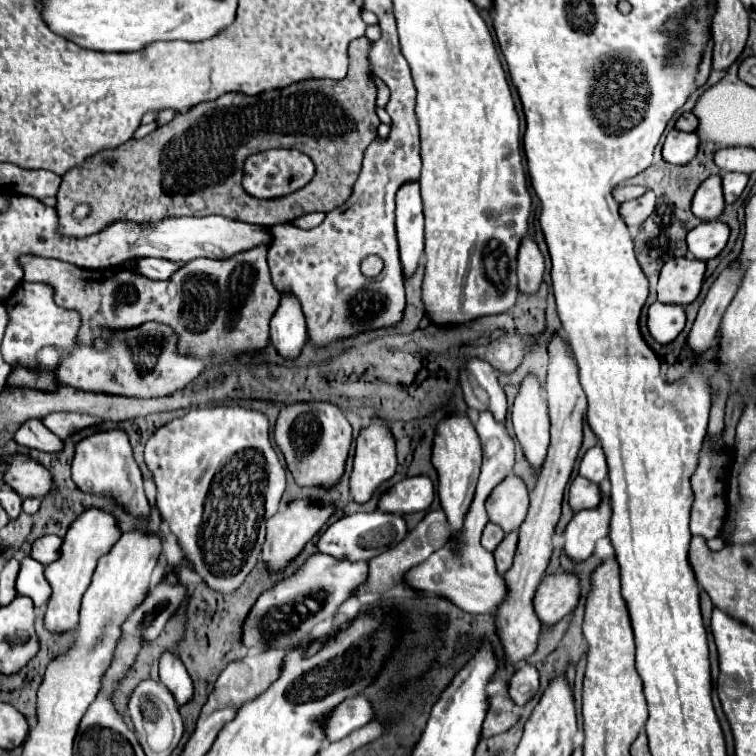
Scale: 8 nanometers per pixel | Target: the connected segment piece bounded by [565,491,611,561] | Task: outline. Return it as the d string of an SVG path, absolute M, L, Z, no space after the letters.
M601 491L601 503L595 509L579 511L573 515L565 529L565 551L571 559L583 561L587 559L595 543L609 533L609 517L611 505L605 491Z

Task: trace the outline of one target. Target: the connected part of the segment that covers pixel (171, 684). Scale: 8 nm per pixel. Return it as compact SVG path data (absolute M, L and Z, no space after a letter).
M165 651L159 659L159 681L175 695L179 705L191 699L191 677L173 651Z

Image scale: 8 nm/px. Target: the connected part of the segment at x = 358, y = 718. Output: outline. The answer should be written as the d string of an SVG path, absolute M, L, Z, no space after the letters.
M363 695L349 697L343 703L339 703L339 707L335 707L335 711L329 711L327 719L321 721L325 739L339 741L339 739L347 737L351 731L367 725L371 721L371 717L373 717L371 705Z

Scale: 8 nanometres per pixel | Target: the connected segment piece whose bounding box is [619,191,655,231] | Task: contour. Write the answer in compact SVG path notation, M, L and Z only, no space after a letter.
M647 191L645 195L641 195L637 199L631 199L631 201L625 201L623 205L619 205L619 215L623 217L625 225L635 231L651 215L653 205L655 205L655 193Z

